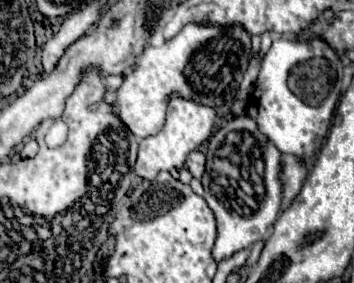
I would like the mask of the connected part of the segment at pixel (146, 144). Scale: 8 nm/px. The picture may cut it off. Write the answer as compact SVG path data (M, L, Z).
M172 97L170 105L168 105L168 115L166 115L166 123L164 129L156 135L144 137L140 141L140 149L138 149L138 159L134 165L134 171L138 177L152 181L160 171L172 171L172 169L180 169L188 157L190 151L198 149L202 143L206 143L212 135L214 129L214 121L216 121L216 111L206 107L206 105L198 105L194 101L184 101L182 97Z

